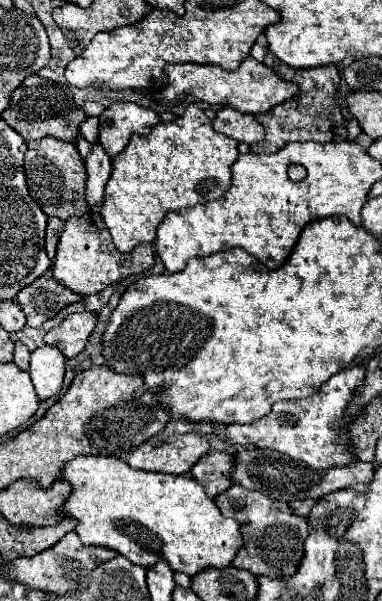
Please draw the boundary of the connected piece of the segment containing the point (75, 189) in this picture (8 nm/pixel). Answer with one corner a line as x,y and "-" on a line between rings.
57,138
33,140
27,144
25,154
25,174
29,194
47,216
57,216
59,220
69,220
73,216
83,216
91,208
85,204
85,162
81,160
73,142
63,142

